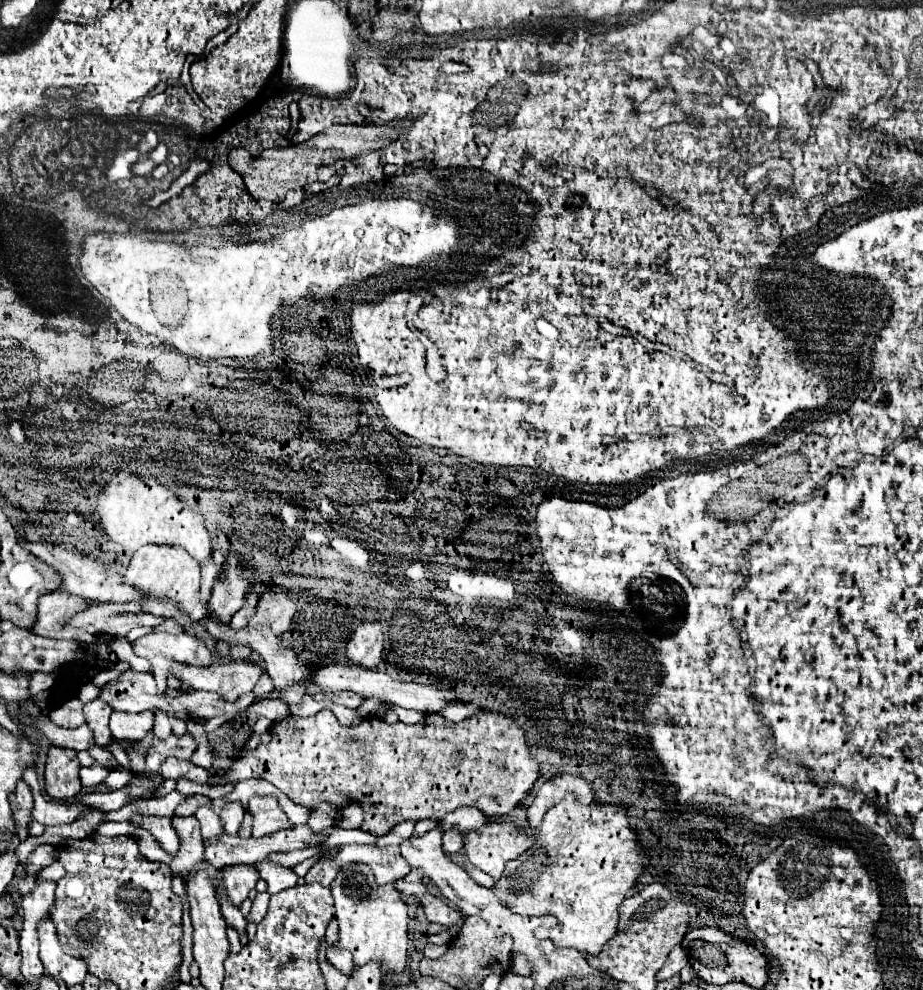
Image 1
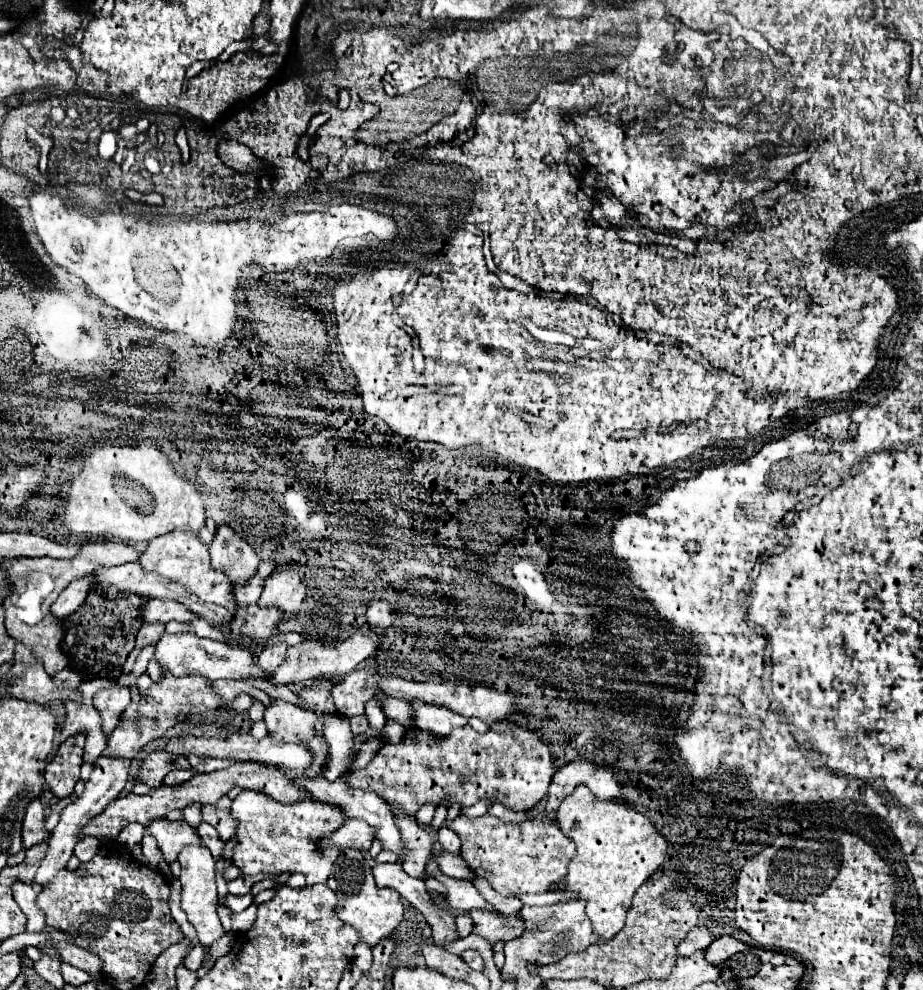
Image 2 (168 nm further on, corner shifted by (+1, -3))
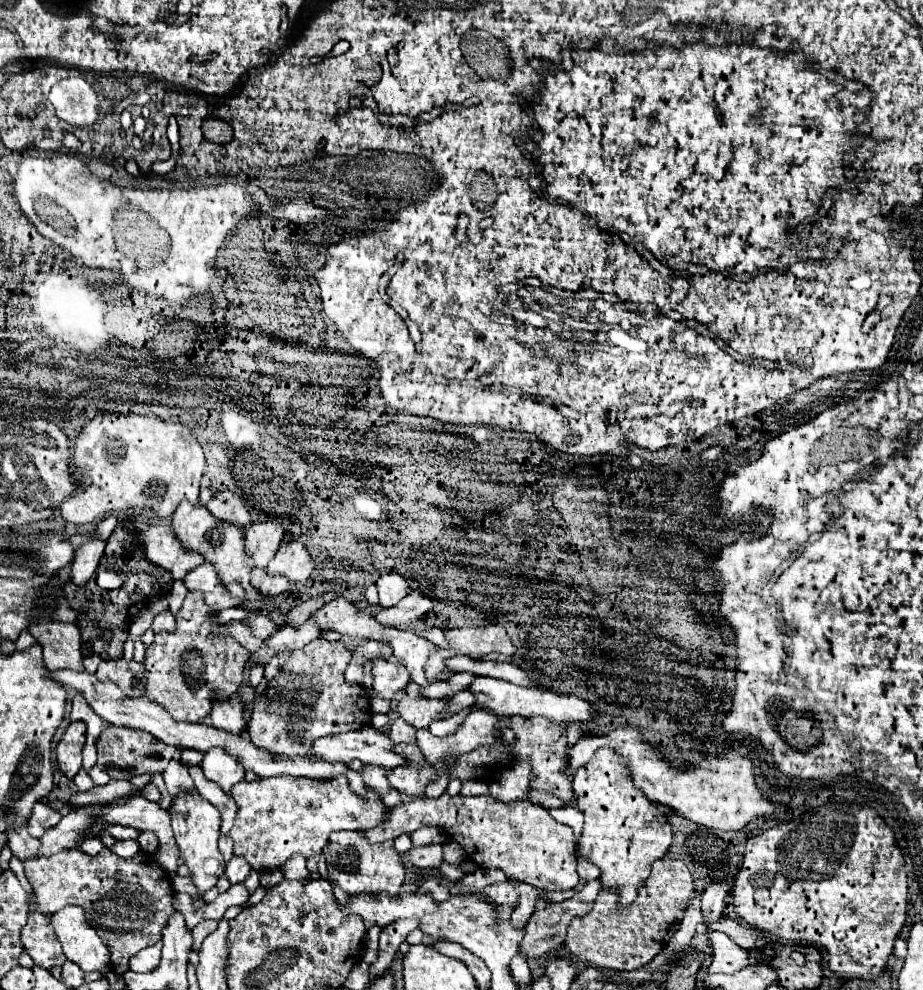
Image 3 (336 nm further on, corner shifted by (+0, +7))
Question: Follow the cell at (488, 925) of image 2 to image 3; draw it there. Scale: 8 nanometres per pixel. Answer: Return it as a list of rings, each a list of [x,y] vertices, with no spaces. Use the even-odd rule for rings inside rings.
[[[497,882],[485,888],[485,896],[493,902],[493,904],[517,904],[519,902],[519,894],[515,890],[515,886],[511,882]]]

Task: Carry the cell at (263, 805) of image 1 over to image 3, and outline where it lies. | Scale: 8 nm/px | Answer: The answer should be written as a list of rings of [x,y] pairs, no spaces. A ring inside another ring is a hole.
[[[273,776],[257,778],[255,782],[239,782],[231,790],[237,804],[237,816],[229,836],[233,838],[233,854],[243,856],[253,870],[273,870],[287,862],[295,852],[309,856],[321,854],[327,838],[335,830],[369,830],[389,818],[389,808],[375,790],[357,796],[349,790],[347,778],[317,780]]]

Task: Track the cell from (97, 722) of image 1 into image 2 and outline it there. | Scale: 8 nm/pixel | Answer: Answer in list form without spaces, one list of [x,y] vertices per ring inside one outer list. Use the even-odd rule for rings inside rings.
[[[112,688],[100,690],[94,696],[94,708],[102,716],[102,732],[108,736],[118,726],[118,716],[130,704],[130,690],[128,688]]]

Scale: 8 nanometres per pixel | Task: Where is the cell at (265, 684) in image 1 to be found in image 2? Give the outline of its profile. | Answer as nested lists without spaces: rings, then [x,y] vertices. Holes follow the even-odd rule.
[[[276,644],[276,646],[268,646],[260,652],[258,656],[258,668],[260,670],[270,670],[270,672],[276,672],[282,662],[284,662],[284,656],[286,656],[286,650],[288,650],[288,644]]]

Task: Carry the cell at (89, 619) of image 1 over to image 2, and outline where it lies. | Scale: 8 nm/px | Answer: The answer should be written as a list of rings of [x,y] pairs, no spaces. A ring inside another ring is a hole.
[[[148,600],[138,608],[138,616],[142,618],[142,624],[168,624],[172,620],[190,622],[196,618],[196,614],[186,610],[186,606],[164,600]]]

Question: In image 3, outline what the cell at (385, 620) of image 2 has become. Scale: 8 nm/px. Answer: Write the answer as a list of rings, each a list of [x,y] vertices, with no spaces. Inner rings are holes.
[[[399,572],[383,574],[377,580],[377,590],[379,590],[379,600],[381,600],[381,606],[383,608],[395,606],[401,598],[405,598],[409,594],[407,580]]]

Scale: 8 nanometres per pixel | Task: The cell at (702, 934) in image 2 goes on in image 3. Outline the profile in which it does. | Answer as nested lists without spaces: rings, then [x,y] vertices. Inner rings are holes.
[[[727,876],[723,880],[713,880],[705,892],[703,892],[703,922],[711,922],[711,920],[717,920],[721,918],[723,914],[723,900],[727,896],[727,892],[731,890],[731,884],[733,884],[733,876]]]

